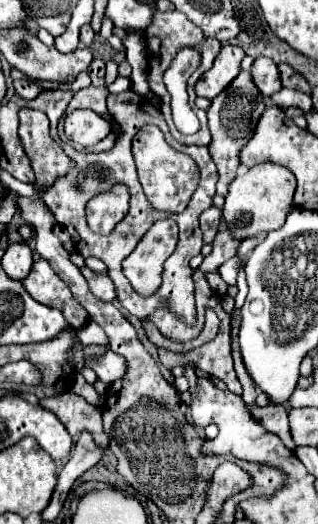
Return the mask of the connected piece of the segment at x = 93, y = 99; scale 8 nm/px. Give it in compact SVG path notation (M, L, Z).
M87 87L75 93L75 97L71 99L71 103L67 106L66 113L71 113L76 109L91 109L97 114L105 118L112 124L112 117L107 109L107 87Z

